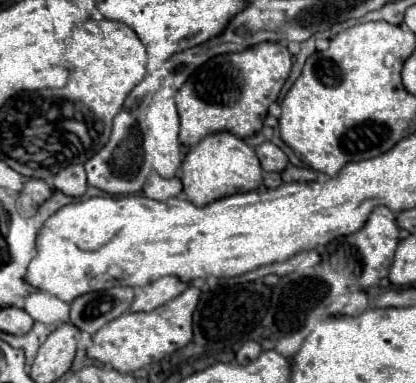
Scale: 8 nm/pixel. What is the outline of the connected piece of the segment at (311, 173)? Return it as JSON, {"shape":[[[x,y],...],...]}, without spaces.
{"shape":[[[297,166],[285,168],[281,176],[283,176],[285,182],[309,182],[309,180],[317,180],[317,172],[315,172],[315,170],[297,168]]]}

